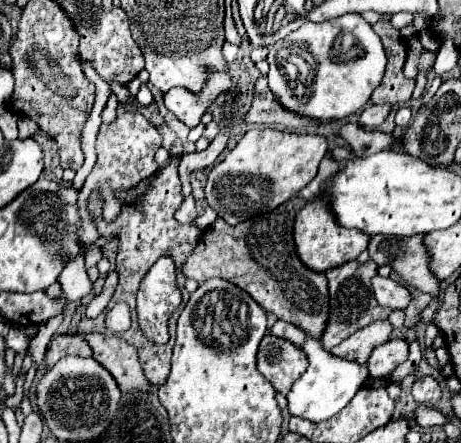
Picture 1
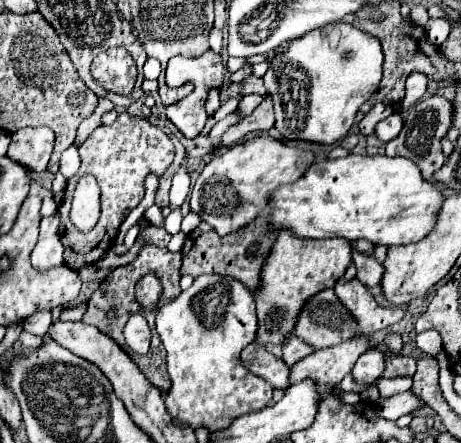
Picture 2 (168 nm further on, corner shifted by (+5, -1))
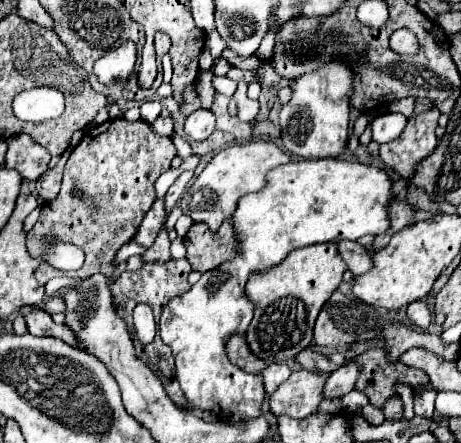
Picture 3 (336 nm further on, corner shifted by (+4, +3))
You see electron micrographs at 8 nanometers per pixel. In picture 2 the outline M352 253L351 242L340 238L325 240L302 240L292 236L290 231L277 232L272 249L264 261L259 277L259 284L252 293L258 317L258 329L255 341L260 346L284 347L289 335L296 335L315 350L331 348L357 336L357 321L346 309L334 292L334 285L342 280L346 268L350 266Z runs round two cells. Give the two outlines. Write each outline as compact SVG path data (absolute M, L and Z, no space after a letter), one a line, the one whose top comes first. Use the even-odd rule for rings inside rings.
M290 231L277 232L272 249L264 261L259 284L252 293L258 317L255 341L260 346L284 347L285 340L293 335L297 317L308 299L325 289L334 289L350 266L351 242L340 238L325 240L302 240L292 236Z
M333 289L322 290L315 293L312 299L308 299L304 309L301 309L301 313L297 317L296 327L293 328L293 335L315 350L331 348L331 346L352 340L358 337L357 333L357 321L340 302Z

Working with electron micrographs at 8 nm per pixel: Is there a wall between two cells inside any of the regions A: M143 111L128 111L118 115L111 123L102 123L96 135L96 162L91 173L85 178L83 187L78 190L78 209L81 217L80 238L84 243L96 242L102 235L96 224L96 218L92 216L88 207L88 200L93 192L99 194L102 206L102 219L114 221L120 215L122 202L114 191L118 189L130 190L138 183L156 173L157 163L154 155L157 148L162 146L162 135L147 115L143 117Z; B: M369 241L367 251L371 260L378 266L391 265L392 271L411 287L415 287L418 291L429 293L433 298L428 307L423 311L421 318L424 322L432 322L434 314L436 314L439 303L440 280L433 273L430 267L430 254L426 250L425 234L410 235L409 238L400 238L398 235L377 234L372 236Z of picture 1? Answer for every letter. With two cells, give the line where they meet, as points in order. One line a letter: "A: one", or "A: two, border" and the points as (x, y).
A: one
B: one

